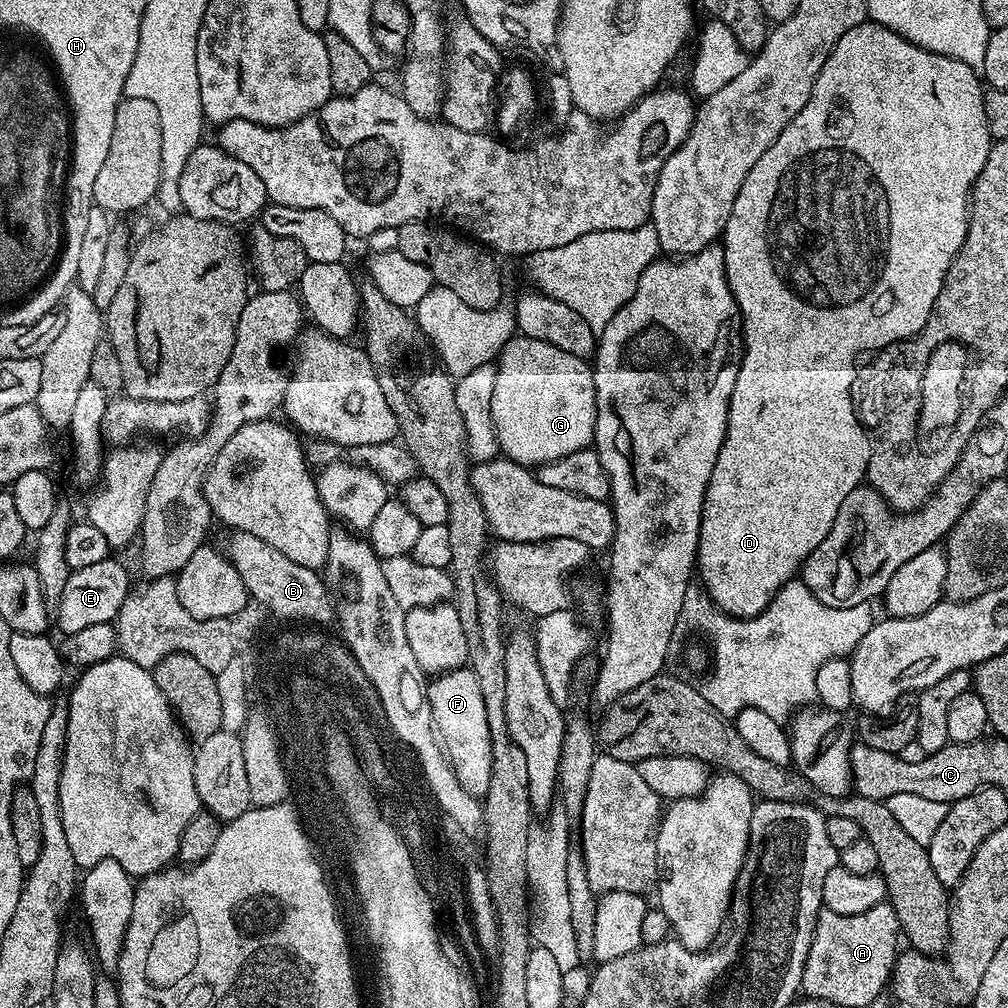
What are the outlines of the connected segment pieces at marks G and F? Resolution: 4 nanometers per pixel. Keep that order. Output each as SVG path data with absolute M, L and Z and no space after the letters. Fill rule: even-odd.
M521 334L509 338L498 357L494 398L490 398L500 452L515 464L539 466L589 447L596 435L596 383L593 371L589 361L580 360L550 342Z
M465 666L453 672L437 675L428 686L428 701L432 711L432 723L436 726L444 751L452 764L458 782L472 796L483 798L490 786L492 747L490 726L486 726L486 705L482 703L482 690L478 690L478 678Z

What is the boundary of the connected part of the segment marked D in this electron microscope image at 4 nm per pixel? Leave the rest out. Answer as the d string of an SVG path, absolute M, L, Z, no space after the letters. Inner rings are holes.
M865 22L854 26L854 30L846 30L846 34L842 34L842 38L838 38L838 46L834 46L830 58L826 58L826 66L822 66L822 70L814 82L814 90L810 94L806 106L802 106L802 110L798 110L798 114L794 114L794 118L786 126L786 130L782 130L782 134L778 134L778 138L774 138L774 142L766 150L766 154L762 154L762 158L758 158L758 162L754 162L754 170L750 170L750 174L746 174L746 182L742 182L742 190L738 190L738 198L734 198L734 210L724 227L722 247L724 250L724 276L727 278L732 296L736 300L738 320L742 325L742 355L740 356L740 372L736 376L734 390L732 391L732 401L728 403L728 436L724 439L724 445L718 454L718 462L714 462L714 470L710 474L710 482L704 495L704 513L700 519L700 541L698 542L698 550L696 551L695 567L699 583L702 585L704 591L708 593L713 604L720 611L727 612L729 616L738 616L741 618L757 616L775 598L777 592L793 579L791 576L795 572L797 575L801 571L804 561L812 555L814 549L823 540L831 537L834 529L837 527L836 519L840 516L840 507L843 506L844 499L856 487L859 489L865 483L870 454L872 453L872 441L864 425L860 423L860 417L857 416L852 402L852 385L858 371L856 359L863 352L875 354L882 348L888 348L892 344L900 343L902 340L912 339L912 337L920 333L922 326L926 326L926 322L934 310L934 302L942 290L946 274L950 270L950 266L956 261L956 255L960 253L960 248L964 245L964 239L968 233L968 213L970 211L972 184L978 178L978 174L982 174L982 166L986 164L986 158L990 154L994 143L988 129L988 123L986 122L986 110L984 109L985 91L985 85L982 83L977 69L966 66L966 62L958 62L949 56L934 54L930 50L920 48L916 44L911 44L906 38L894 34L894 30L890 30L886 26L875 22Z

